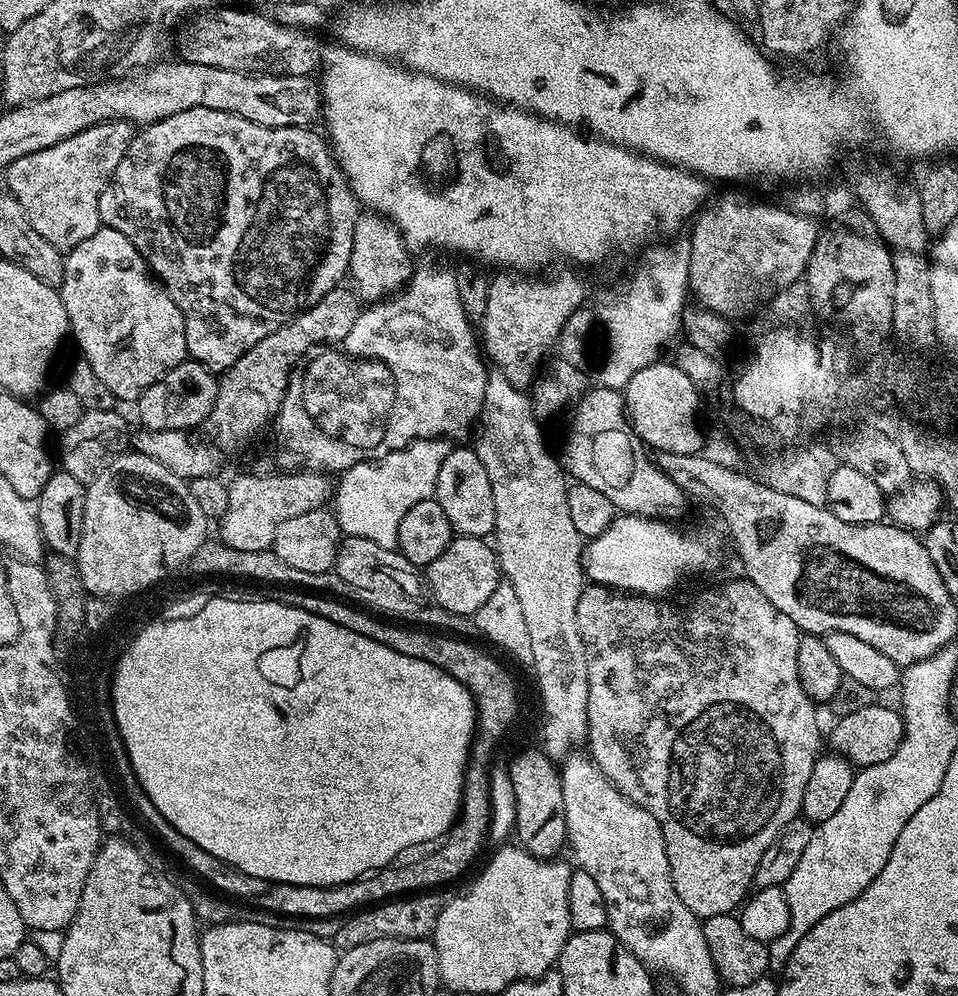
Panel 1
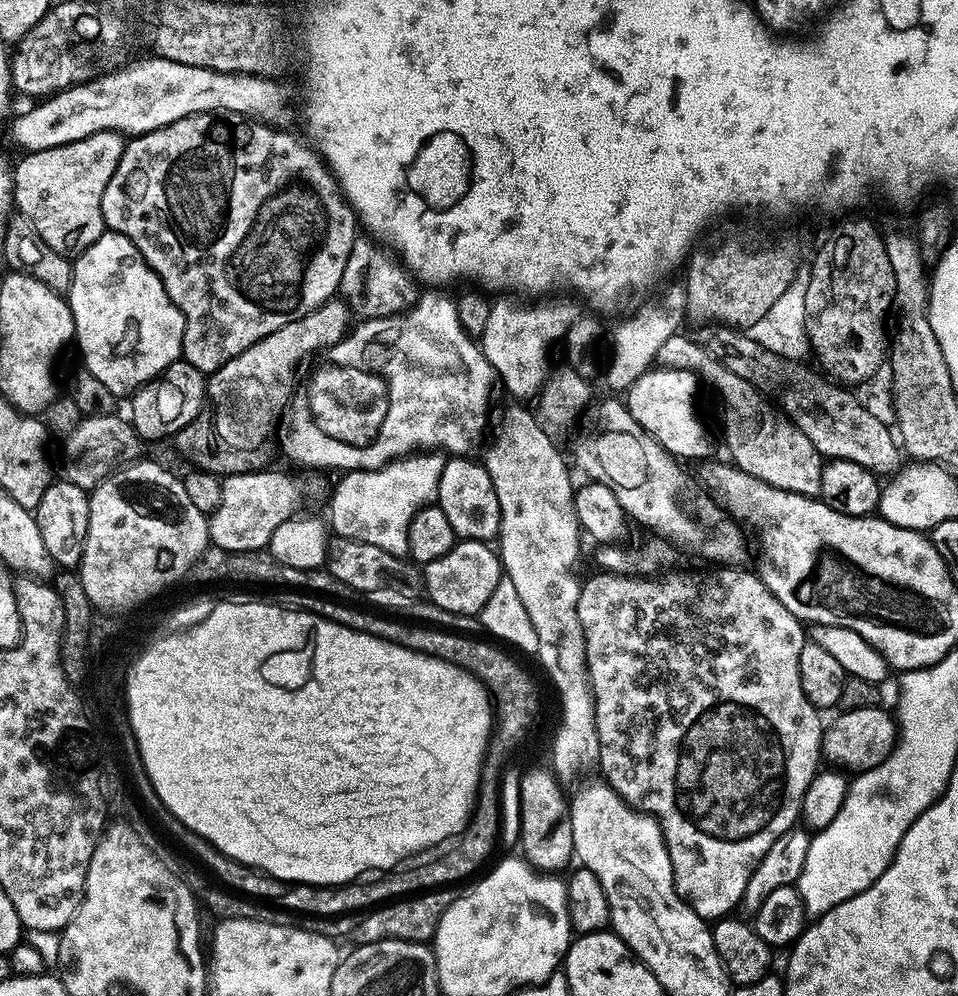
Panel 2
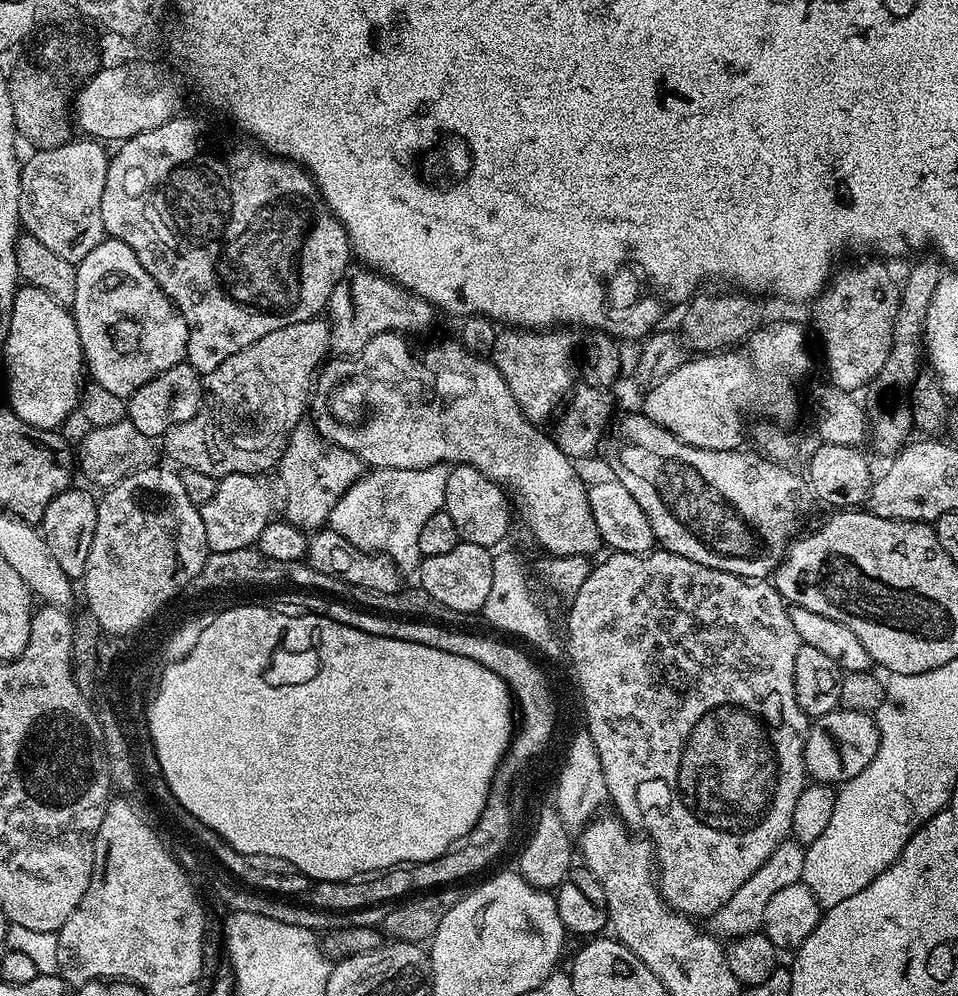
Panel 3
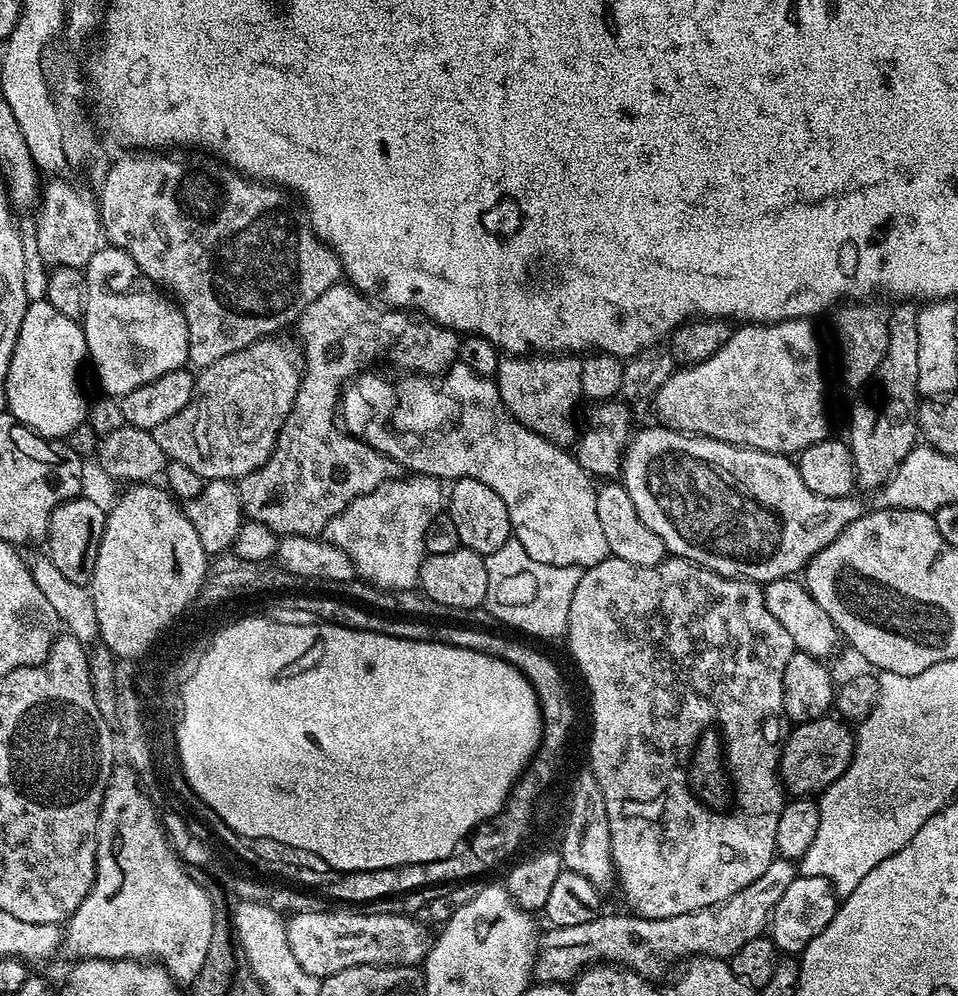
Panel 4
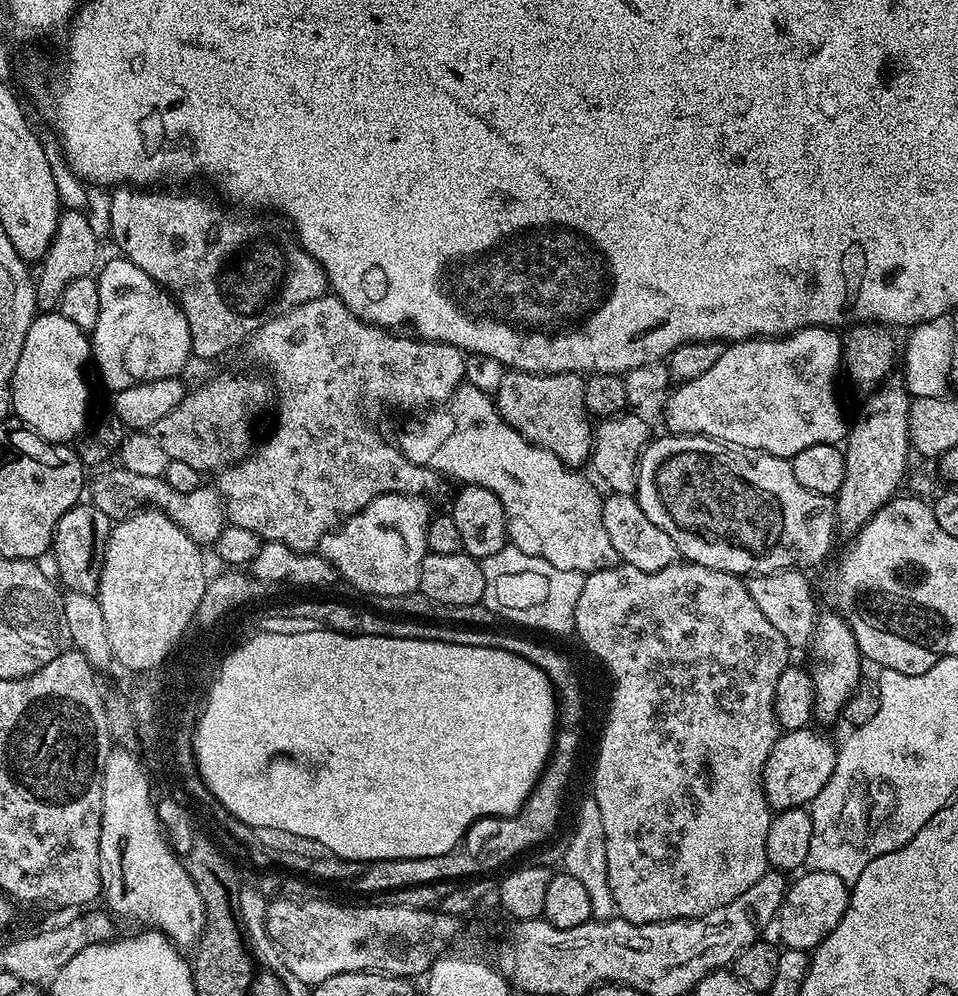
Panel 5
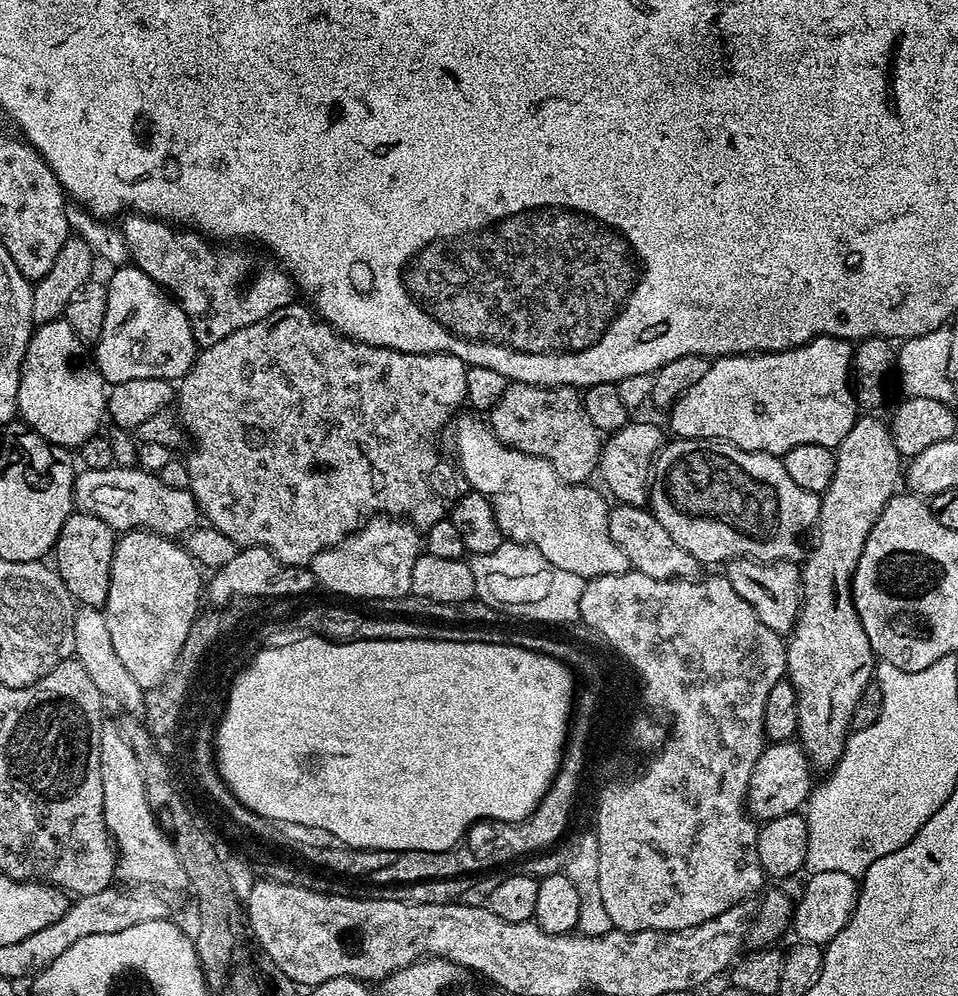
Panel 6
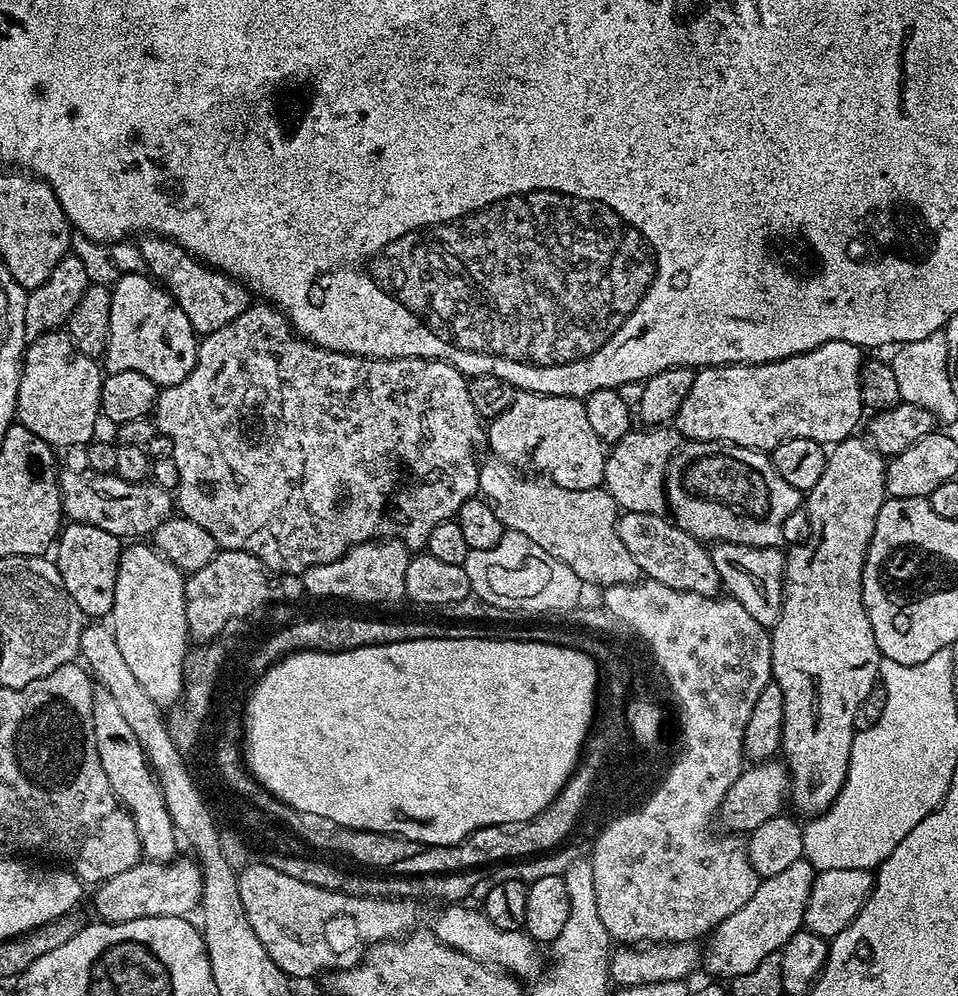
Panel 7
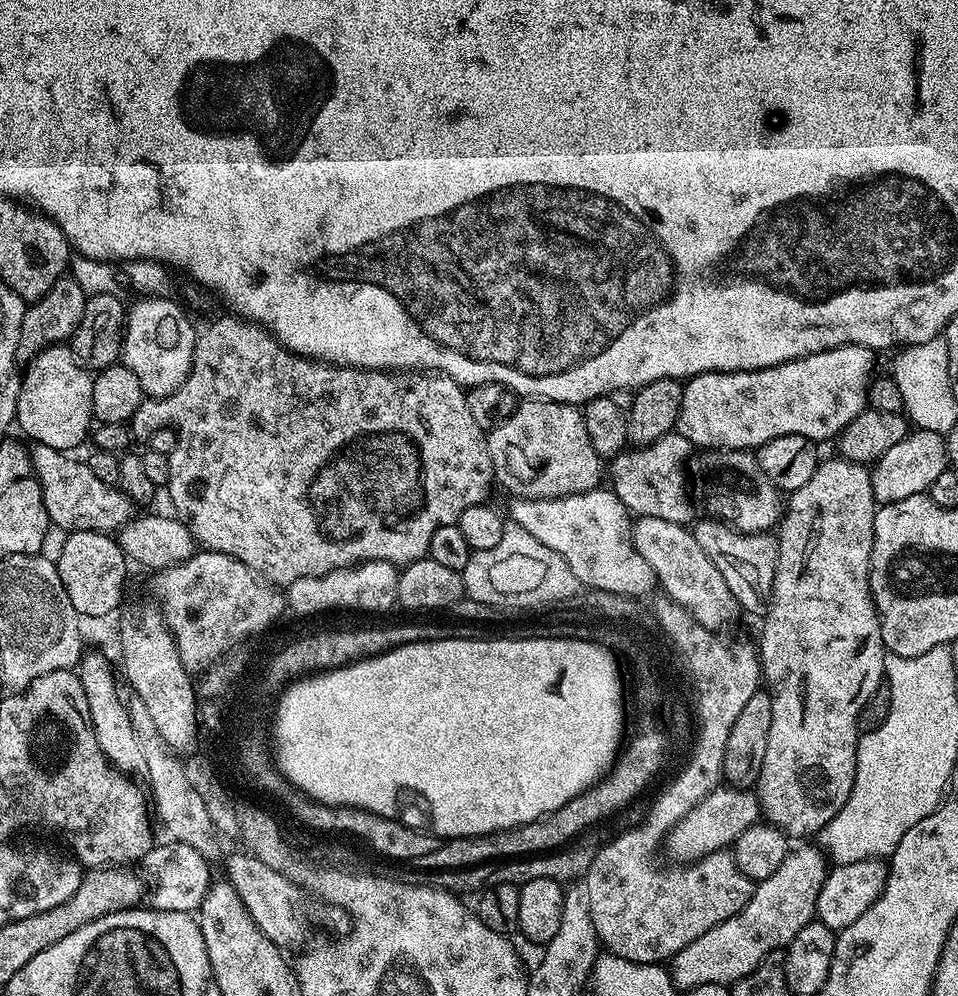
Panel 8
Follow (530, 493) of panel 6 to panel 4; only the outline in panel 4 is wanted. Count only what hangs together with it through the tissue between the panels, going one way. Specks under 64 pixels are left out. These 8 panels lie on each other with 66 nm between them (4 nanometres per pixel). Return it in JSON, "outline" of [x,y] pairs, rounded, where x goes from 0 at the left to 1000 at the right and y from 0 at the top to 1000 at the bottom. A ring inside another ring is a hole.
{"outline":[[[479,363],[458,379],[459,390],[442,376],[422,376],[414,386],[408,386],[399,374],[388,372],[377,373],[363,383],[355,395],[353,422],[363,437],[413,463],[419,471],[426,473],[427,470],[427,475],[458,479],[463,484],[482,480],[507,484],[507,488],[528,504],[535,539],[557,564],[609,572],[635,561],[633,536],[628,533],[628,524],[624,524],[624,490],[619,479],[596,453],[574,445],[538,422],[527,411],[517,381],[495,376],[491,367]]]}

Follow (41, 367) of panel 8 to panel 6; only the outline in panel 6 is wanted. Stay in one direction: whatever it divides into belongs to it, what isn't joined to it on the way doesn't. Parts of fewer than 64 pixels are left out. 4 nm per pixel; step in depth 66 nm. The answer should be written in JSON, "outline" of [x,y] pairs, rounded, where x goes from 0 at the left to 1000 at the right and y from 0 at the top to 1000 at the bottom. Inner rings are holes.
{"outline":[[[67,320],[53,321],[41,326],[29,341],[25,362],[21,368],[21,387],[17,408],[19,418],[34,434],[53,446],[72,452],[82,451],[86,444],[105,433],[104,421],[111,418],[111,383],[95,360],[88,358],[89,342],[73,331]]]}

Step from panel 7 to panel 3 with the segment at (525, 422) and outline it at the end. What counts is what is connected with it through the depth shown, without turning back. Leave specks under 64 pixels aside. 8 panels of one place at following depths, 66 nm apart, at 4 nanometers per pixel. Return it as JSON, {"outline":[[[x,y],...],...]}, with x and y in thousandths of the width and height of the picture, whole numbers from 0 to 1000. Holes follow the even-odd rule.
{"outline":[[[526,331],[514,346],[511,360],[532,390],[534,405],[552,424],[565,424],[576,413],[579,415],[599,389],[603,378],[603,345],[589,333],[592,332]]]}

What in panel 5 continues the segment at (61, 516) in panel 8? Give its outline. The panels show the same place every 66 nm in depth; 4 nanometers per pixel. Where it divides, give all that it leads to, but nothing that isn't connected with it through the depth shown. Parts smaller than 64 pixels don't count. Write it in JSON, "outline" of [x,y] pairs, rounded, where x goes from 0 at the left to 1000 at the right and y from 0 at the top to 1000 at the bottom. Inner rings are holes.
{"outline":[[[124,468],[118,474],[110,473],[94,486],[94,502],[106,516],[118,520],[137,518],[139,514],[158,508],[166,510],[175,517],[187,530],[194,532],[199,542],[210,548],[224,547],[227,540],[236,529],[234,504],[224,489],[211,488],[207,492],[198,492],[198,496],[186,496],[186,492],[177,492],[170,478],[152,480],[148,476],[136,476],[136,472]],[[113,474],[113,475],[112,475]],[[96,494],[96,498],[95,498]]]}

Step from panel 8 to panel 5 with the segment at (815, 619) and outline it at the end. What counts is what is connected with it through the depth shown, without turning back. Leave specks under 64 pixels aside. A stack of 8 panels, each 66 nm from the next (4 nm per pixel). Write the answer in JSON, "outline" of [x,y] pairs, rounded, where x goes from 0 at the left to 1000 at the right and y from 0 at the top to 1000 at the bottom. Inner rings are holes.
{"outline":[[[931,376],[927,381],[901,403],[898,410],[898,419],[888,423],[883,445],[879,453],[883,464],[883,476],[879,488],[873,494],[871,505],[873,507],[873,525],[878,535],[892,536],[898,529],[908,521],[922,506],[926,506],[932,498],[941,493],[939,485],[945,485],[944,473],[948,470],[948,454],[950,443],[948,441],[948,417],[952,402],[948,396],[948,389],[944,386],[943,377]],[[872,613],[857,617],[852,624],[852,632],[848,634],[848,667],[846,674],[850,685],[850,697],[852,698],[852,714],[850,716],[853,724],[860,727],[868,727],[878,722],[883,705],[889,694],[900,686],[898,679],[898,667],[900,660],[898,650],[887,633],[887,629],[881,623],[881,619]]]}

